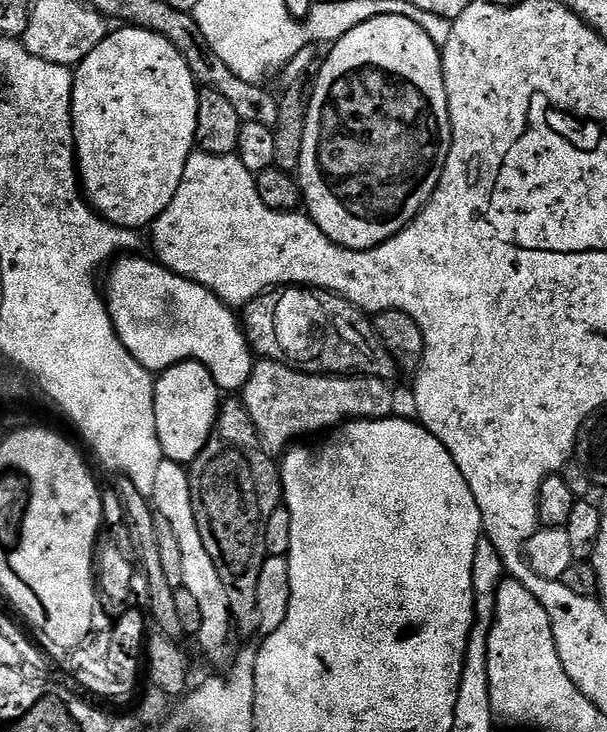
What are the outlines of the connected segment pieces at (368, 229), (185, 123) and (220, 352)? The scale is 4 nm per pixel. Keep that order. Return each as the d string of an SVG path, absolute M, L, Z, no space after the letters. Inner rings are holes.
M384 16L370 18L354 30L350 30L345 37L331 45L328 57L323 57L319 65L320 73L316 76L316 85L310 88L308 113L304 123L304 137L302 138L302 154L298 179L300 181L300 195L306 215L311 218L318 230L326 234L341 248L376 248L382 242L396 236L407 226L424 208L424 203L432 197L438 182L442 178L442 170L446 166L446 158L450 154L452 145L452 127L448 113L448 99L444 89L444 71L440 61L441 49L431 42L424 28L418 26L410 17Z
M120 26L117 30L109 31L108 37L86 58L81 64L75 65L72 77L72 133L76 143L76 162L78 175L82 185L82 191L89 204L104 217L105 220L116 224L119 228L131 228L133 230L147 229L170 206L170 198L178 194L178 186L182 182L182 170L186 170L186 162L191 158L196 148L196 127L198 126L198 98L201 89L196 80L190 74L190 66L182 58L182 54L162 34L154 34L145 28L134 28L131 26Z
M140 254L121 255L107 269L107 272L106 303L112 325L122 346L126 346L126 350L130 350L132 357L146 371L159 374L184 360L197 360L199 364L206 366L206 370L210 370L214 382L221 390L243 389L252 373L254 353L248 347L248 340L244 337L244 329L237 313L235 316L232 313L235 311L229 305L225 304L223 300L219 300L210 290L206 290L178 274L169 272L163 264L155 259L143 260Z

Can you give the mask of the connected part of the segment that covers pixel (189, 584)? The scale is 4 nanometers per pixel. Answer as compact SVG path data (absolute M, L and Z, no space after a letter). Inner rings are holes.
M163 460L154 477L154 494L150 503L155 515L166 518L174 535L178 537L178 547L182 550L183 591L192 595L196 603L196 612L200 615L200 648L208 656L220 656L228 648L228 635L232 632L234 621L226 598L226 589L222 587L222 578L218 578L218 569L206 551L202 534L198 534L198 518L194 518L194 502L190 494L188 468L173 460Z

